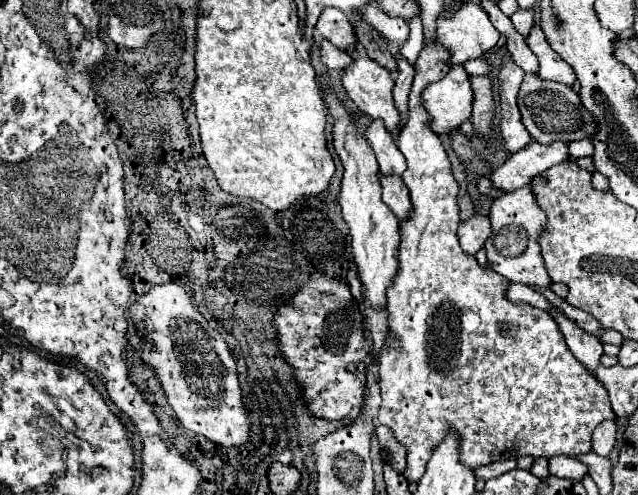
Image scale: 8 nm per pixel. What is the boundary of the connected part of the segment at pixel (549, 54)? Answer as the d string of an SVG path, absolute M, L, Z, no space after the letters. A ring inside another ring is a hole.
M535 24L529 32L529 36L525 38L525 42L539 60L539 76L543 80L555 80L555 82L573 86L573 82L577 78L573 68L549 46L549 42L545 42L545 34L543 34L541 26Z

